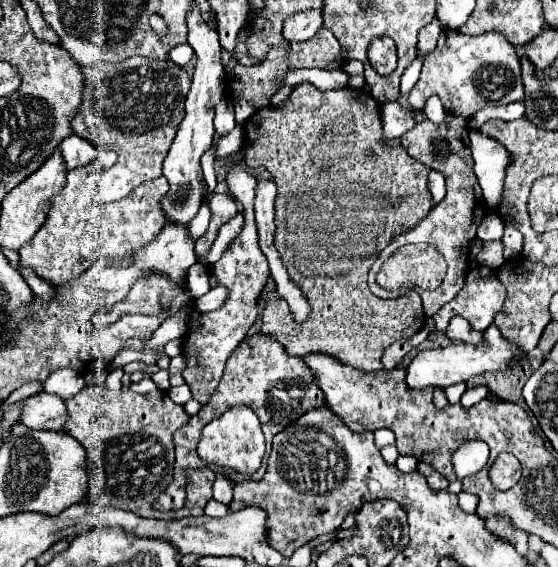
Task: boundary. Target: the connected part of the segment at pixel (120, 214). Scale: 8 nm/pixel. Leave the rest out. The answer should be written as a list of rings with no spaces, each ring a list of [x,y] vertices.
[[[100,151],[98,157],[84,167],[68,171],[66,187],[52,197],[52,207],[42,229],[28,241],[20,253],[20,265],[34,269],[34,273],[54,287],[66,285],[70,279],[80,277],[94,261],[106,257],[110,265],[122,265],[136,251],[156,239],[166,225],[164,211],[160,209],[160,197],[168,193],[166,177],[158,177],[132,189],[118,201],[104,201],[100,191],[100,173],[114,165],[116,153]]]

